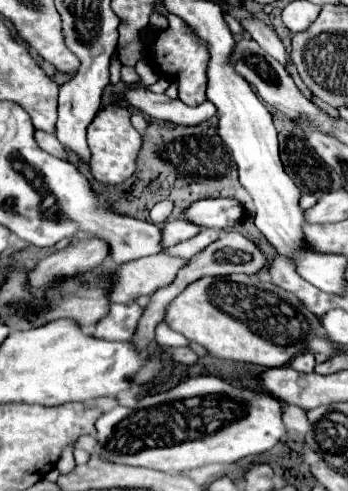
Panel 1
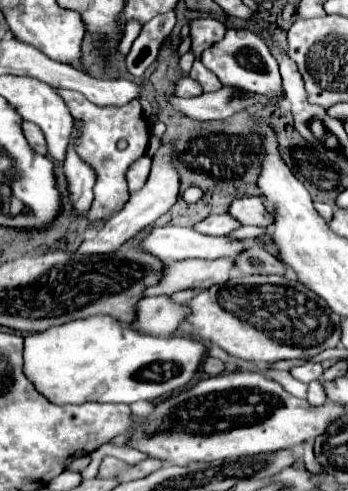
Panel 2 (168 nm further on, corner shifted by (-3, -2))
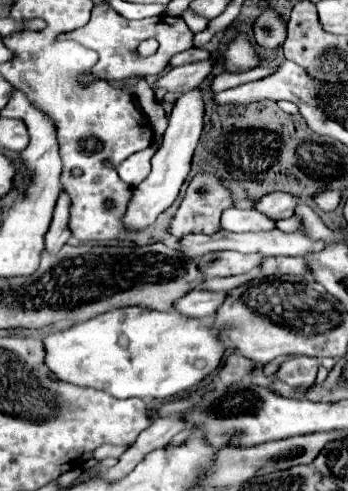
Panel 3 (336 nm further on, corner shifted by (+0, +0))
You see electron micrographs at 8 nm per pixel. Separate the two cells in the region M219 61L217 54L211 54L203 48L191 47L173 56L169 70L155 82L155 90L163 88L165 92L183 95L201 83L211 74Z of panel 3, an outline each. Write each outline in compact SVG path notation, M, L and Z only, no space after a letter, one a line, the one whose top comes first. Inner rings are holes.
M191 47L188 48L188 50L184 50L184 52L179 52L179 54L173 56L169 65L170 67L184 66L185 64L193 63L193 61L207 60L213 55L215 54L211 54L211 52L208 52L203 48Z
M215 54L207 60L169 67L167 73L155 82L155 90L163 88L165 92L175 92L179 95L190 92L192 89L198 88L212 74L213 67L218 61L218 55Z

